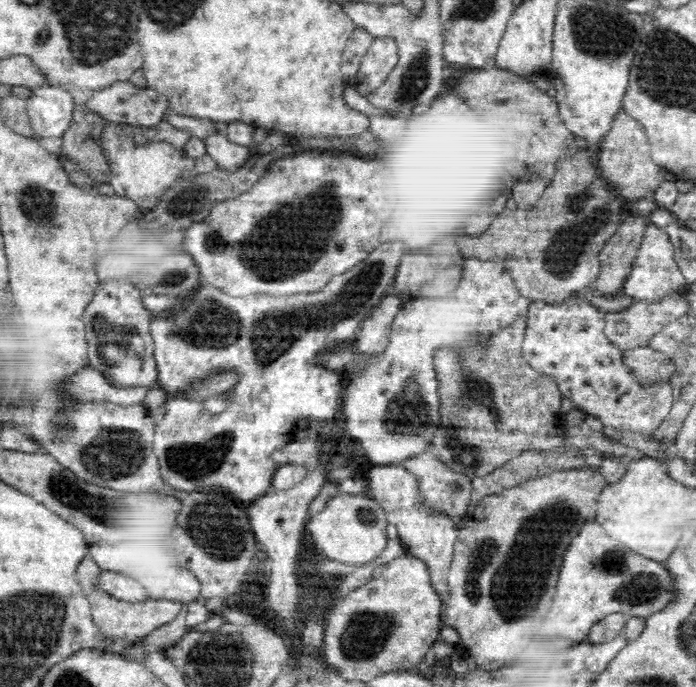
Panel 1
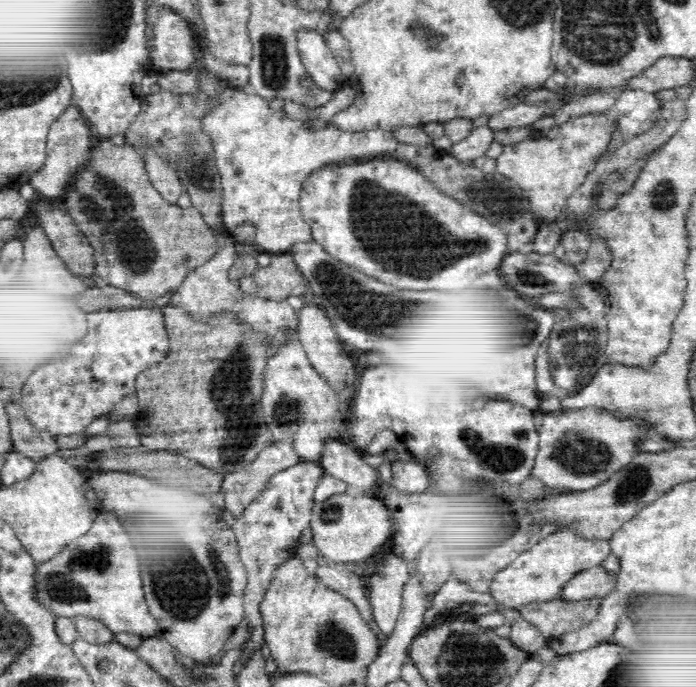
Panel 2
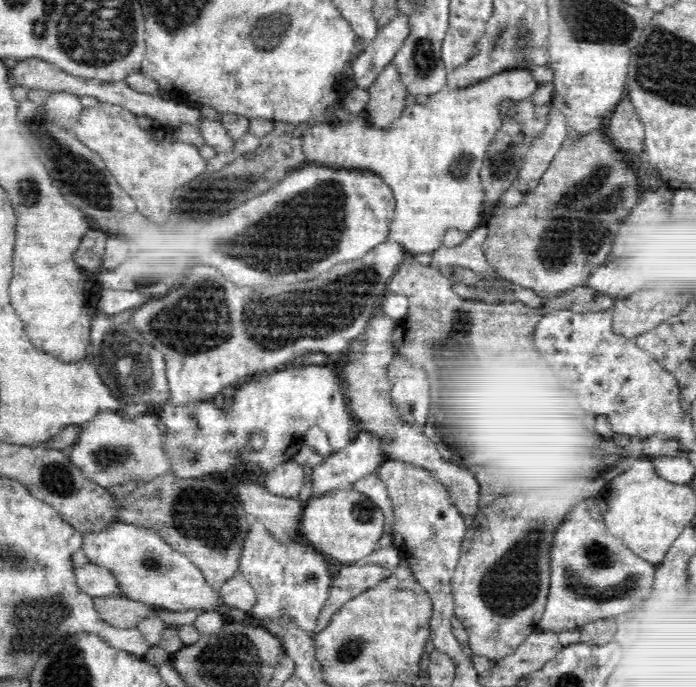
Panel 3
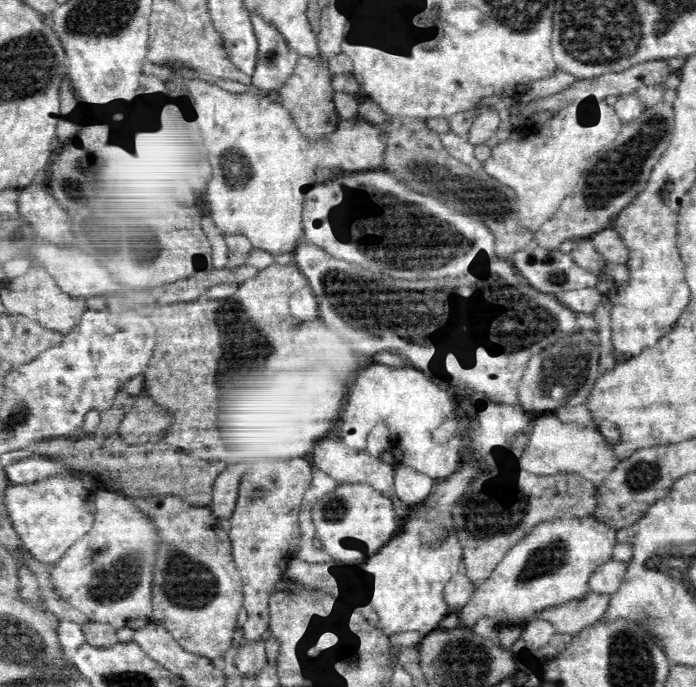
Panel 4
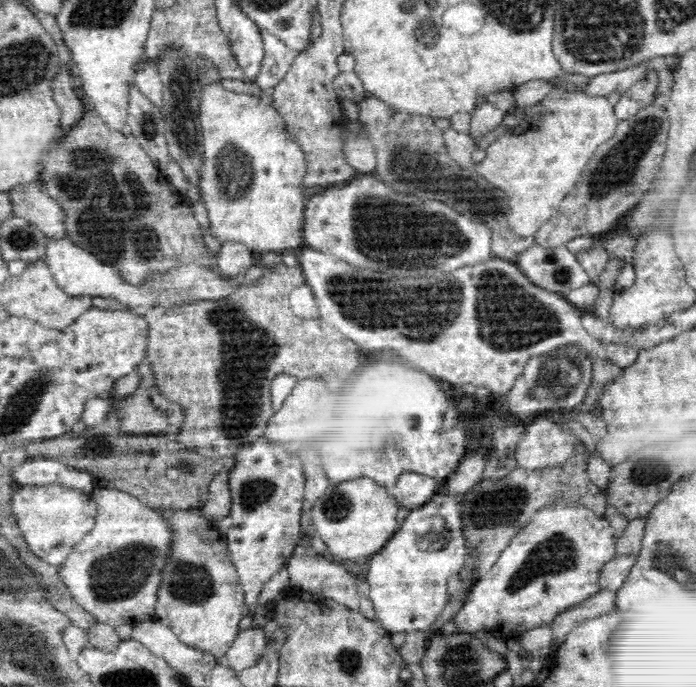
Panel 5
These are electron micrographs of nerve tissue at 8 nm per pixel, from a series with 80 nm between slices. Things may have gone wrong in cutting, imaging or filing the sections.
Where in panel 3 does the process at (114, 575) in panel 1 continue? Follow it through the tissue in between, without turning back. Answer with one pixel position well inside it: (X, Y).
(93, 581)

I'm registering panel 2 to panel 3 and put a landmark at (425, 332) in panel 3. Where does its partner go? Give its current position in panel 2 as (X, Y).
(270, 332)

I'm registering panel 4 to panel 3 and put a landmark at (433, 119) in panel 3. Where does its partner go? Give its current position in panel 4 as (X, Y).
(262, 119)

